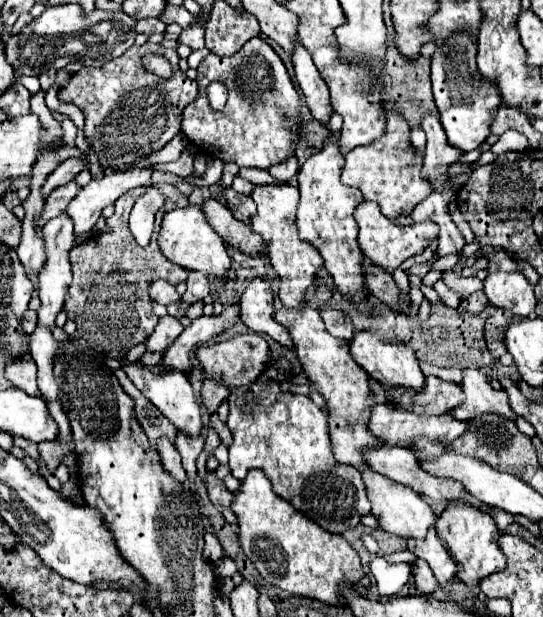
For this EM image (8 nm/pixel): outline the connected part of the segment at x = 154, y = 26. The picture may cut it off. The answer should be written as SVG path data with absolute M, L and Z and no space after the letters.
M145 18L145 20L139 20L137 24L135 24L135 32L137 34L155 34L155 32L165 32L165 24L161 22L161 20L157 20L157 18Z

